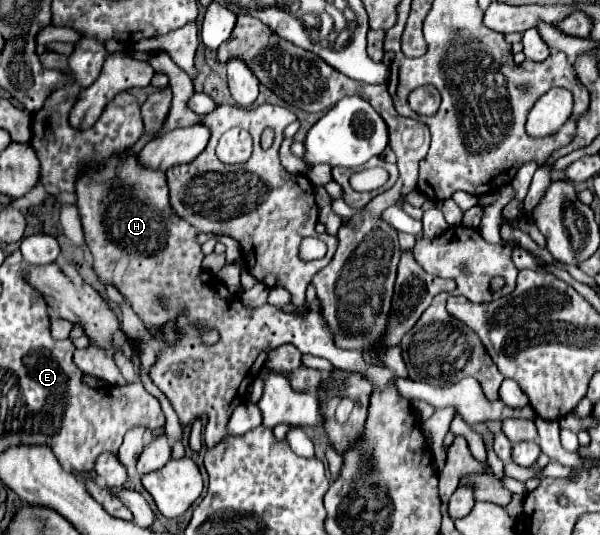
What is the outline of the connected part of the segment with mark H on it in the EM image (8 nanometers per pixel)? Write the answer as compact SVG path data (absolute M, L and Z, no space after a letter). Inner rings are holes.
M128 148L108 156L108 160L102 160L100 164L82 168L82 174L76 180L76 196L78 196L76 204L78 204L80 216L82 216L82 228L86 234L86 246L90 248L90 252L94 256L94 270L98 272L100 280L116 286L130 300L134 312L142 318L142 322L148 322L148 328L156 334L156 338L162 338L160 328L168 320L172 320L174 316L178 318L180 314L186 316L186 318L182 316L182 320L178 320L180 322L180 342L172 344L172 346L166 344L160 350L158 362L150 368L150 378L166 394L166 398L170 400L170 404L172 404L172 408L178 414L182 424L192 422L198 416L208 416L208 436L204 436L204 442L208 448L220 444L220 440L224 440L228 436L228 430L226 430L228 420L230 420L234 408L240 402L244 402L244 394L246 394L244 388L248 386L248 378L252 376L252 382L254 382L254 378L258 378L260 370L264 368L264 362L266 362L270 348L282 346L286 342L294 344L300 352L326 358L336 368L366 374L366 378L376 388L382 388L386 382L394 380L398 386L398 392L408 400L424 400L436 408L456 406L466 424L476 424L476 422L486 422L486 420L506 420L508 416L524 418L524 420L536 418L536 412L532 408L516 410L516 408L504 406L502 400L492 402L492 400L484 398L482 388L474 378L462 378L462 380L452 382L448 386L434 386L434 384L398 378L390 368L378 368L378 366L366 364L364 358L360 356L360 352L342 350L334 344L332 332L330 332L324 316L320 314L318 304L316 304L316 308L312 306L304 314L304 320L298 314L282 312L278 306L270 306L270 304L264 304L260 308L244 308L244 304L240 304L240 296L232 294L222 280L218 280L210 272L202 270L204 254L202 254L202 248L196 240L196 236L198 236L196 228L192 228L186 220L180 220L180 216L176 216L176 212L172 212L172 208L168 204L166 174L160 170L142 168L138 156L130 154ZM202 328L216 329L218 336L220 336L218 342L204 344L201 335L197 334Z

